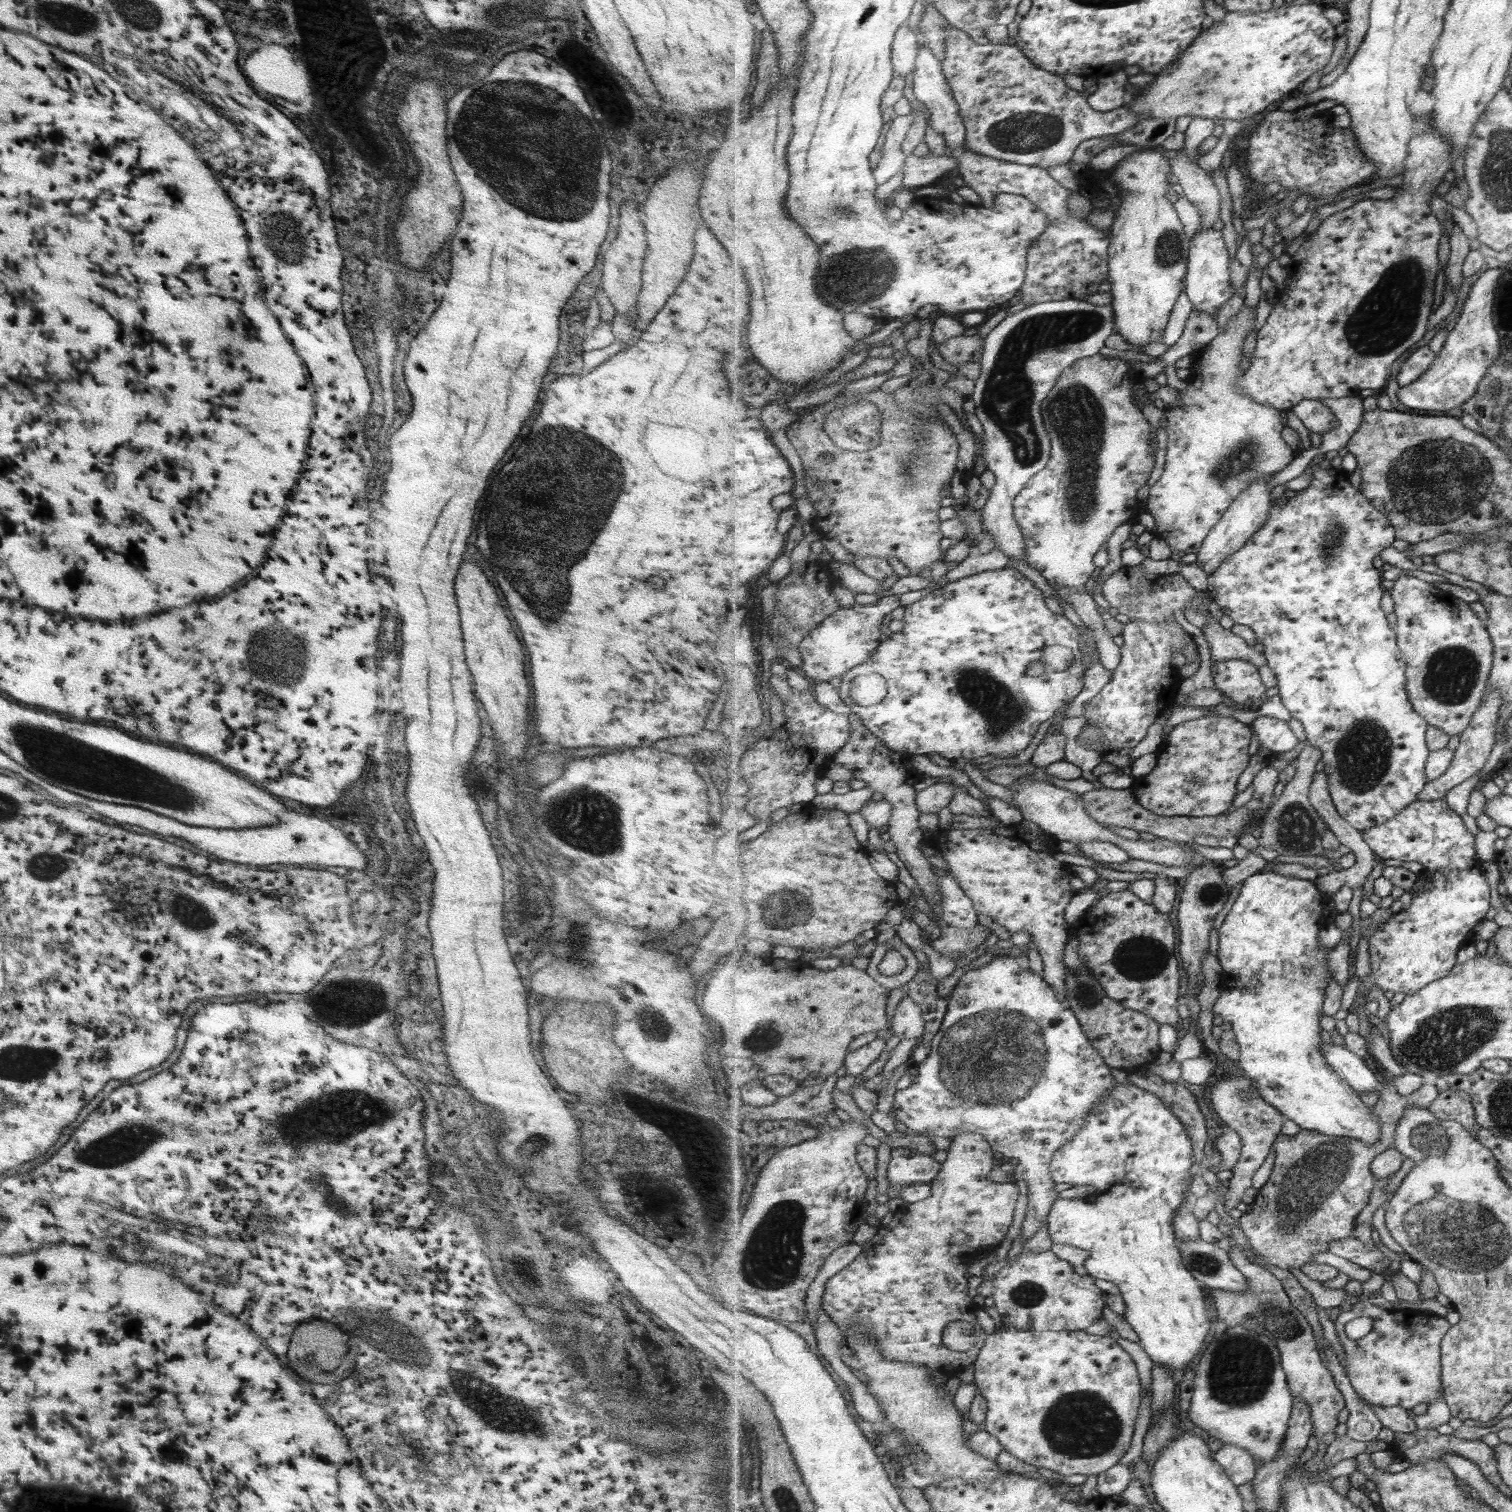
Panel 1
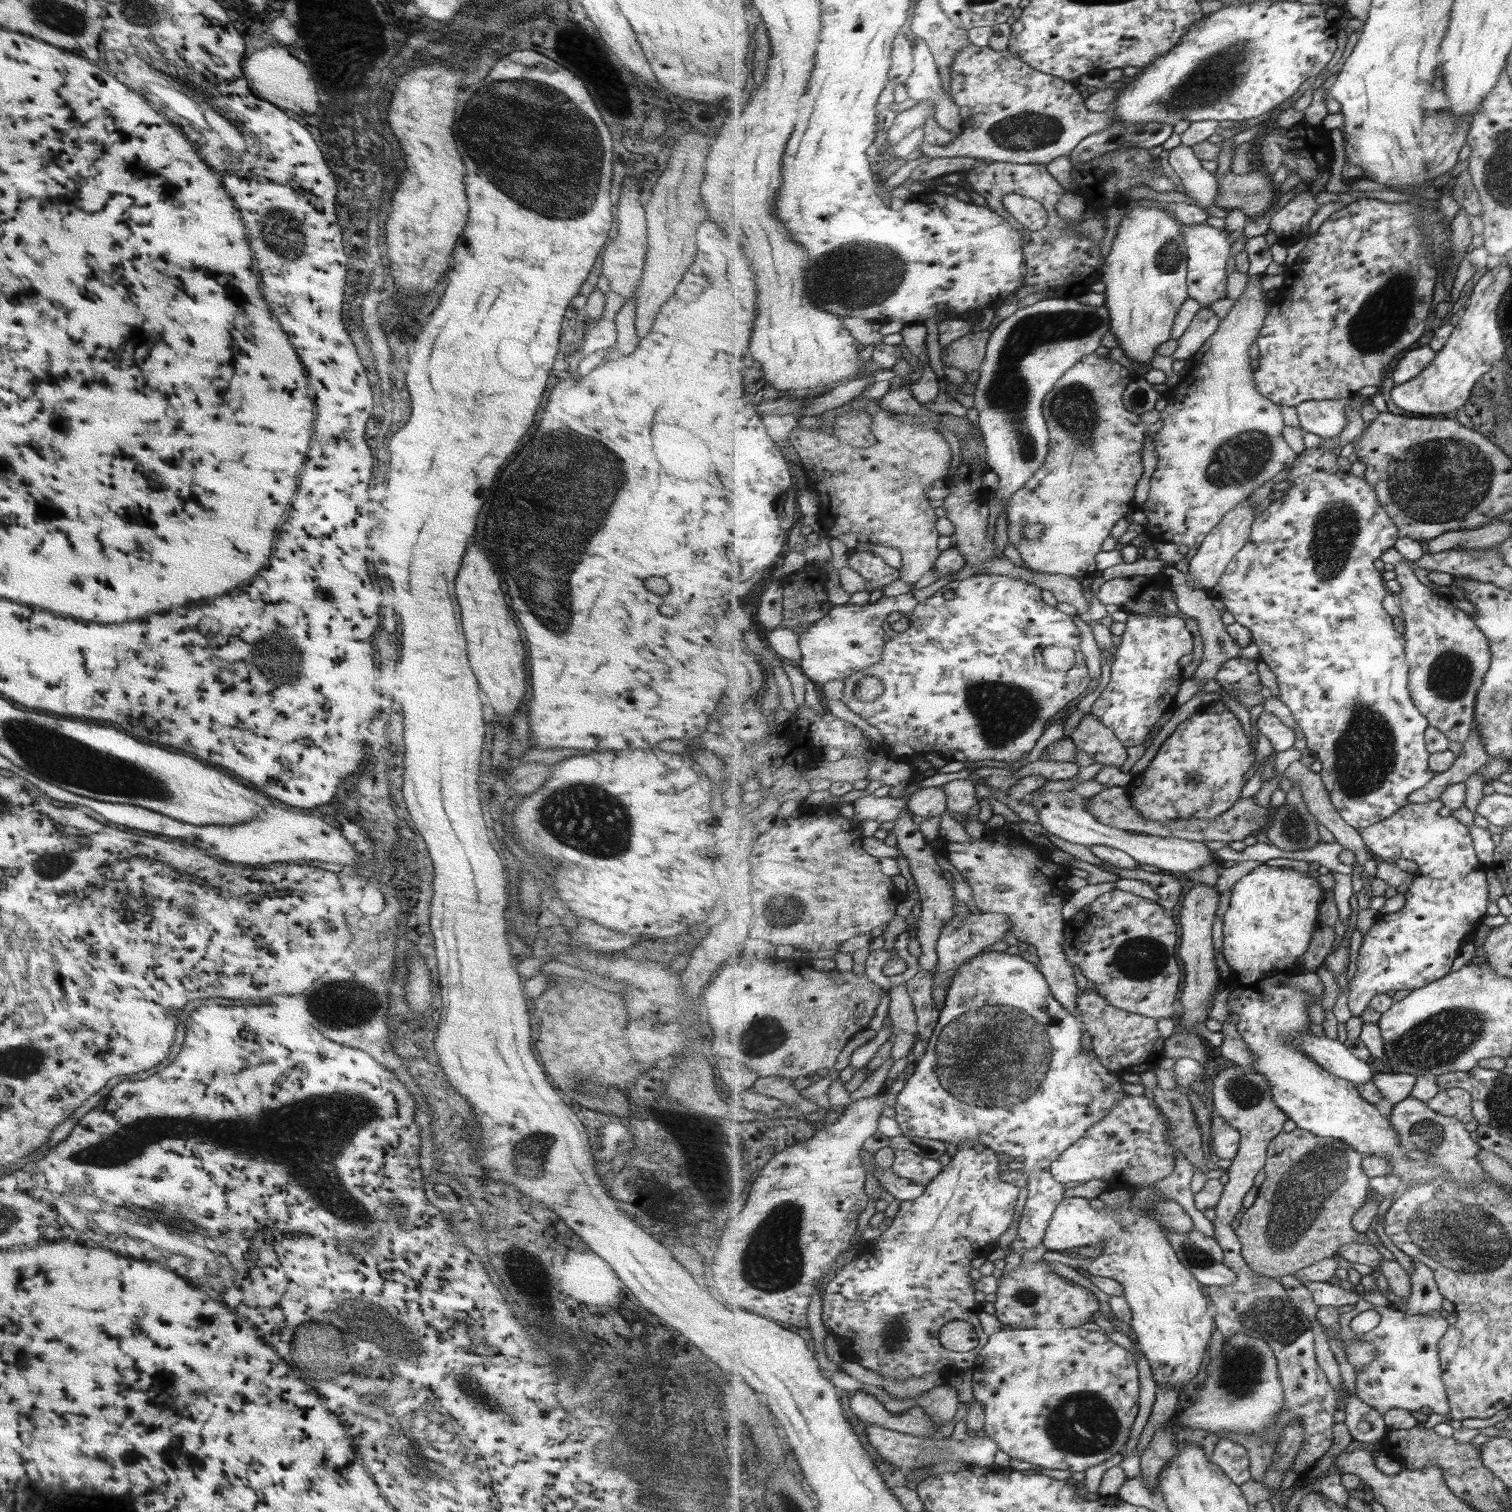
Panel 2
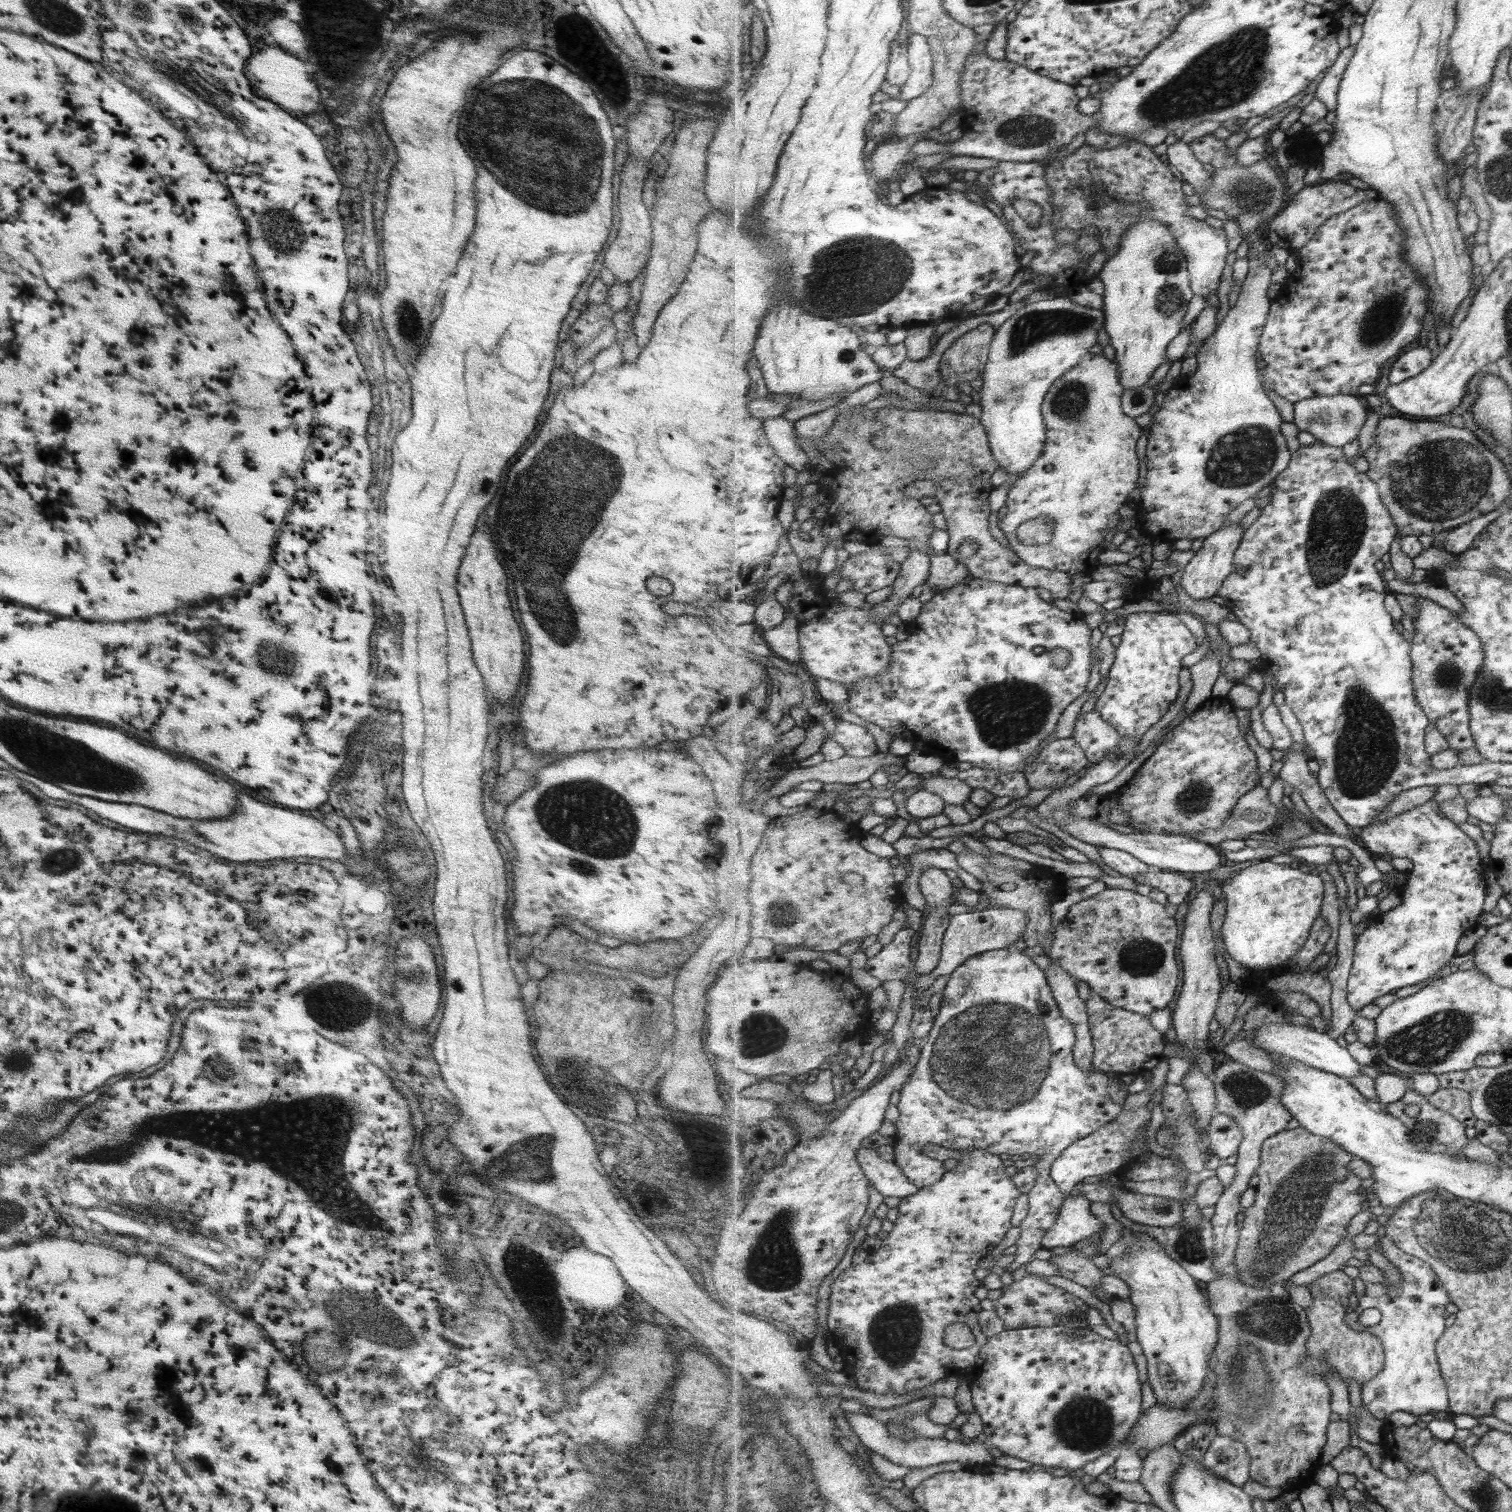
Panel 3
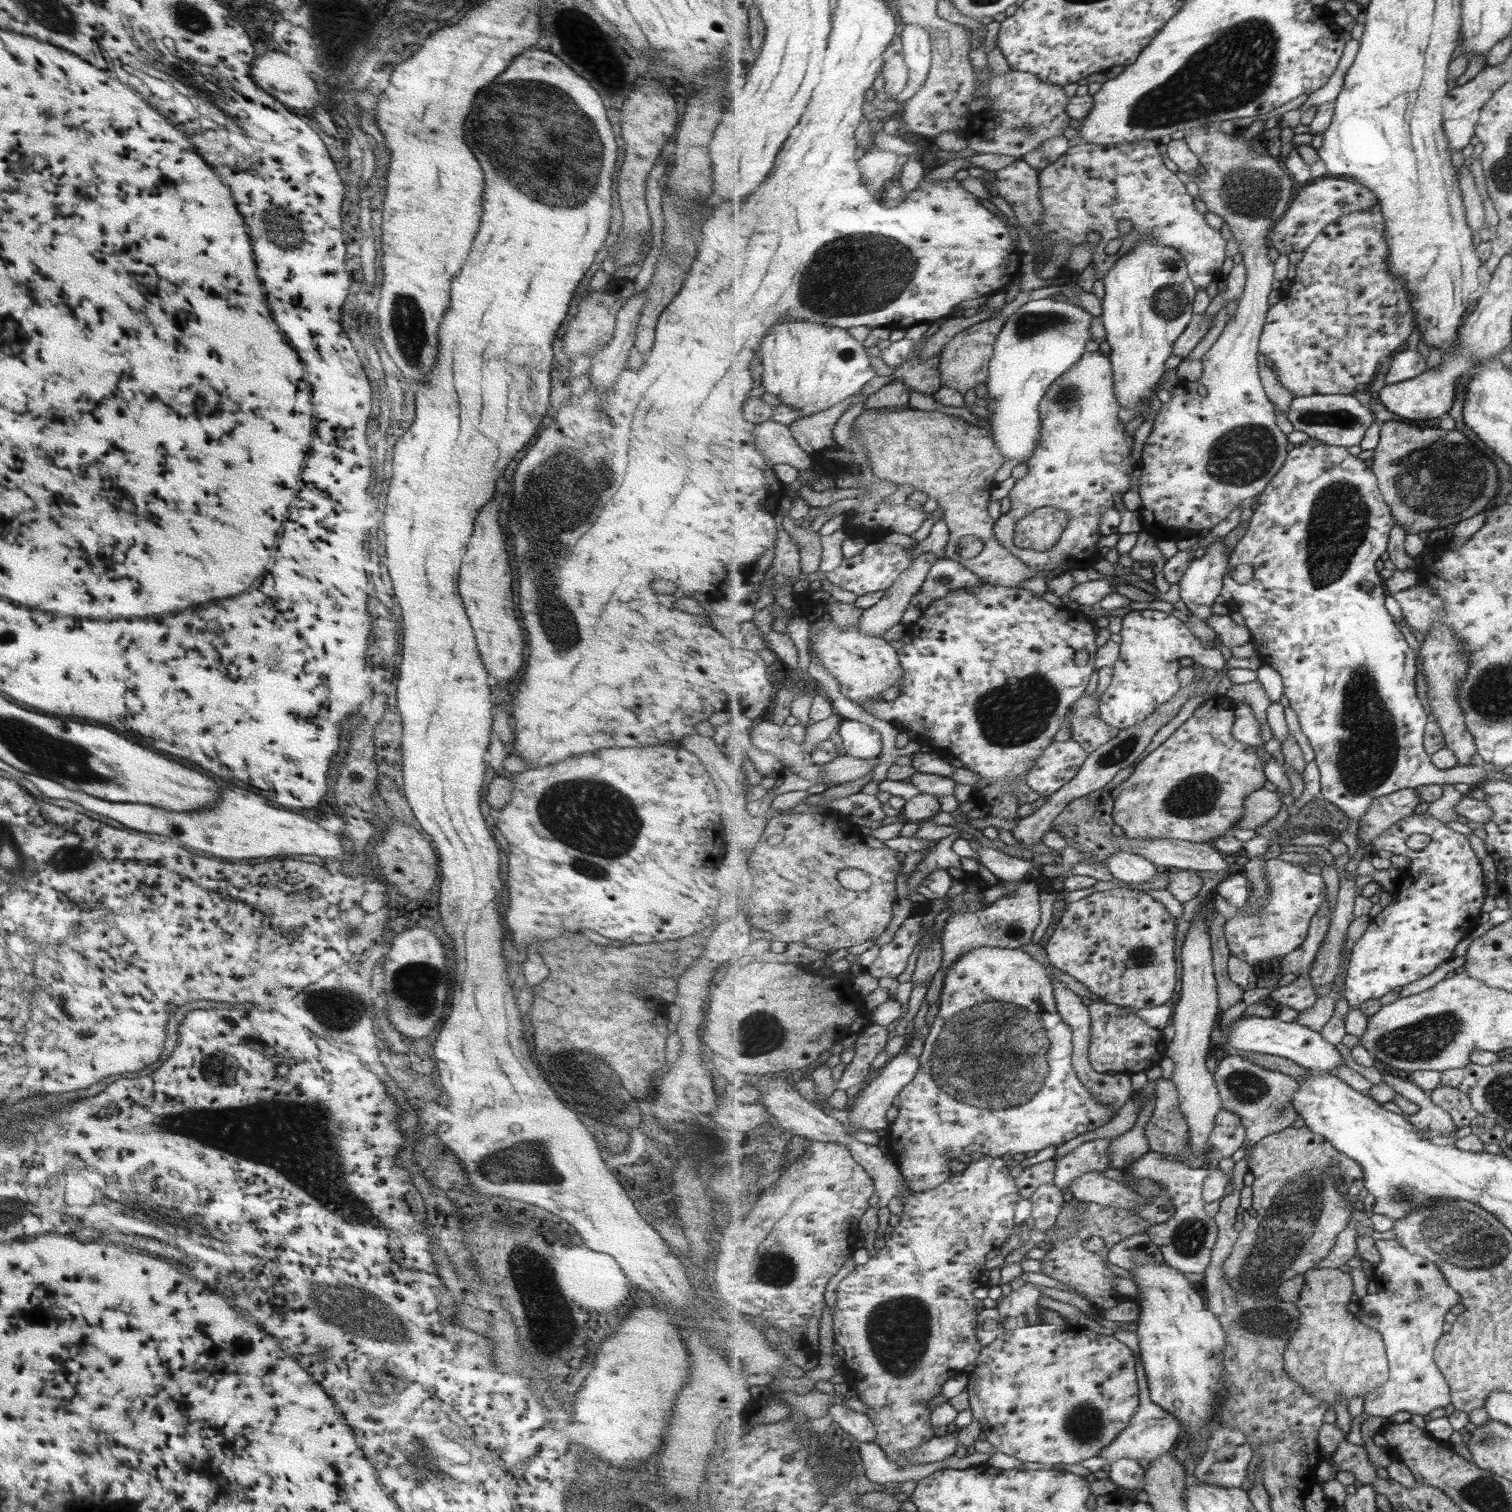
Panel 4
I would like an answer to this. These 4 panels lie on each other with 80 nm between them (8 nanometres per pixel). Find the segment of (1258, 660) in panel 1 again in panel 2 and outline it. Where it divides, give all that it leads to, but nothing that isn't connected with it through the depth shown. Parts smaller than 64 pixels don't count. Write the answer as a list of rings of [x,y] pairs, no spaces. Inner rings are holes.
[[[1173,565],[1166,566],[1162,573],[1167,576],[1171,582],[1171,588],[1176,593],[1176,605],[1178,606],[1179,613],[1185,614],[1187,617],[1196,619],[1199,626],[1199,632],[1201,638],[1203,638],[1204,652],[1202,654],[1202,660],[1193,674],[1193,679],[1197,683],[1201,681],[1217,681],[1217,675],[1220,668],[1229,660],[1239,658],[1239,652],[1241,652],[1241,646],[1230,634],[1227,632],[1225,622],[1223,622],[1223,612],[1215,608],[1213,604],[1214,596],[1211,596],[1208,592],[1201,590],[1191,590],[1187,586],[1187,574],[1179,572]]]

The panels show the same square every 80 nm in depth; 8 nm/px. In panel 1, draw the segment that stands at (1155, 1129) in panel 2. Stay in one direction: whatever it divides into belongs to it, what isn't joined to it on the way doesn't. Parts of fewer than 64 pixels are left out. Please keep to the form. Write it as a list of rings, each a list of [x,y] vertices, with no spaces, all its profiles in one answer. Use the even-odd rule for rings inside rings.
[[[1127,1081],[1125,1084],[1117,1084],[1117,1087],[1087,1115],[1086,1121],[1082,1124],[1075,1138],[1061,1147],[1055,1153],[1054,1160],[1051,1161],[1053,1180],[1056,1180],[1059,1184],[1065,1182],[1072,1186],[1089,1184],[1095,1189],[1093,1195],[1096,1200],[1094,1203],[1089,1203],[1085,1198],[1067,1199],[1066,1196],[1056,1200],[1048,1218],[1051,1240],[1055,1244],[1068,1244],[1090,1252],[1093,1258],[1089,1258],[1087,1262],[1084,1262],[1089,1274],[1095,1276],[1095,1278],[1109,1280],[1119,1288],[1120,1295],[1125,1299],[1127,1306],[1127,1313],[1125,1313],[1124,1317],[1129,1321],[1129,1324],[1132,1324],[1138,1334],[1138,1343],[1150,1354],[1156,1364],[1166,1366],[1166,1368],[1173,1371],[1177,1378],[1183,1374],[1184,1370],[1189,1368],[1189,1364],[1195,1360],[1195,1356],[1199,1356],[1199,1352],[1203,1350],[1205,1338],[1208,1338],[1207,1334],[1209,1334],[1209,1330],[1212,1329],[1214,1323],[1214,1319],[1207,1316],[1207,1306],[1205,1306],[1205,1296],[1209,1296],[1209,1294],[1205,1294],[1205,1290],[1201,1288],[1201,1283],[1197,1282],[1190,1268],[1186,1267],[1181,1248],[1178,1247],[1179,1240],[1174,1231],[1175,1213],[1179,1207],[1183,1206],[1186,1190],[1189,1189],[1189,1183],[1193,1178],[1193,1176],[1190,1176],[1190,1172],[1191,1168],[1195,1167],[1195,1163],[1191,1160],[1192,1156],[1189,1155],[1191,1152],[1193,1152],[1193,1144],[1191,1144],[1191,1140],[1185,1131],[1185,1126],[1179,1122],[1179,1118],[1155,1094],[1145,1092],[1139,1086],[1134,1086],[1130,1081]]]

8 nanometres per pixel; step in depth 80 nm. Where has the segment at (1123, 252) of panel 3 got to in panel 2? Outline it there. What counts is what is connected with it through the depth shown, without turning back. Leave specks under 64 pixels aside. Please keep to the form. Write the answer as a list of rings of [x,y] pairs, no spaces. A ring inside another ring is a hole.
[[[1137,207],[1131,209],[1121,218],[1115,240],[1112,244],[1111,252],[1104,261],[1105,264],[1102,268],[1101,281],[1106,284],[1106,291],[1104,292],[1106,297],[1103,306],[1107,307],[1110,312],[1110,332],[1116,337],[1116,340],[1118,341],[1118,347],[1122,349],[1125,356],[1129,357],[1131,360],[1134,360],[1134,362],[1138,362],[1138,364],[1144,364],[1144,366],[1148,366],[1149,362],[1151,362],[1151,360],[1153,360],[1153,358],[1158,355],[1157,349],[1161,347],[1161,344],[1172,338],[1173,327],[1175,326],[1177,315],[1182,309],[1185,301],[1190,297],[1188,284],[1189,256],[1179,220],[1171,212],[1168,212],[1167,210],[1159,210],[1159,208]]]

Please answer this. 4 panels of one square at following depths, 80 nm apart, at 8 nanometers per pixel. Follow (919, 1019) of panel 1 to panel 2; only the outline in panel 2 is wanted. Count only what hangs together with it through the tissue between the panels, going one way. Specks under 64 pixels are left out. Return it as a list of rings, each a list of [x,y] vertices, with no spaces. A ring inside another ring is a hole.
[[[905,985],[894,986],[888,991],[890,1003],[888,1016],[897,1030],[917,1034],[917,1015],[912,996]]]

